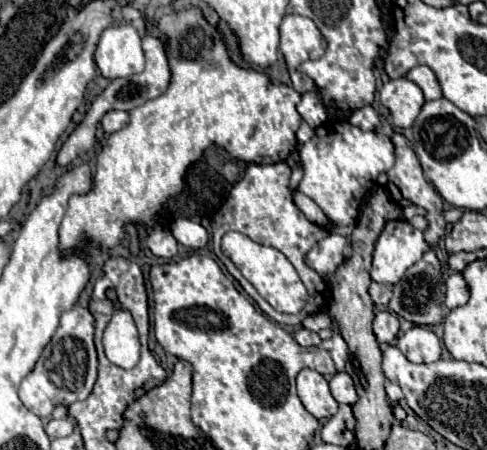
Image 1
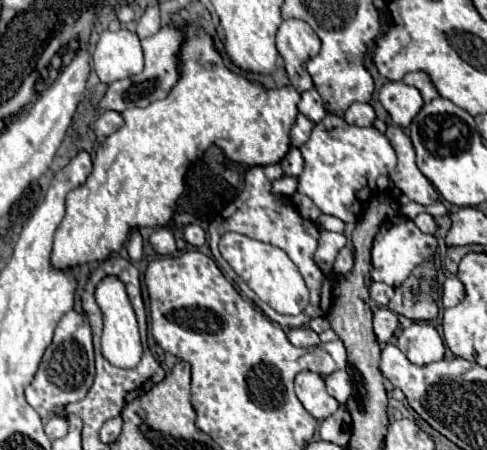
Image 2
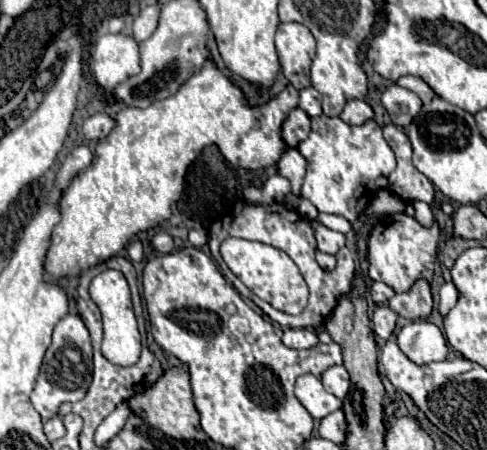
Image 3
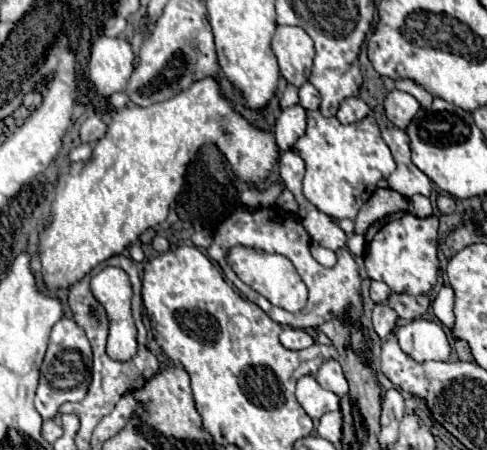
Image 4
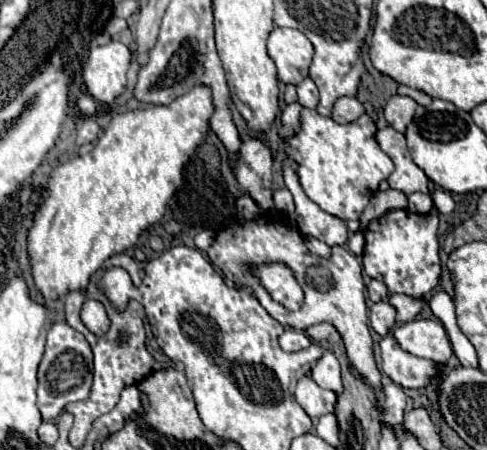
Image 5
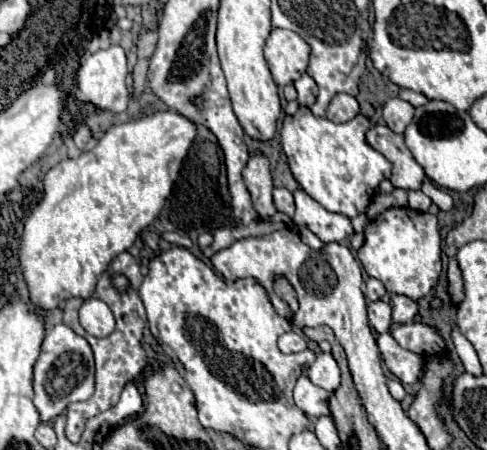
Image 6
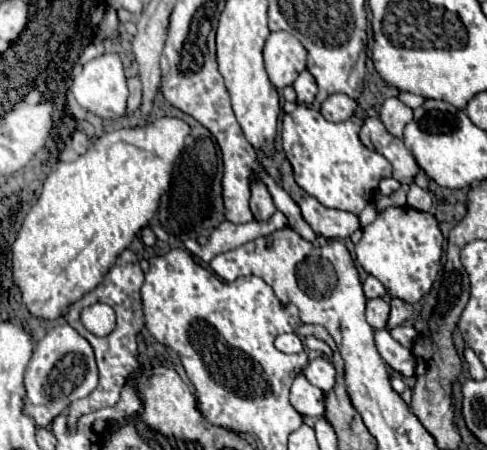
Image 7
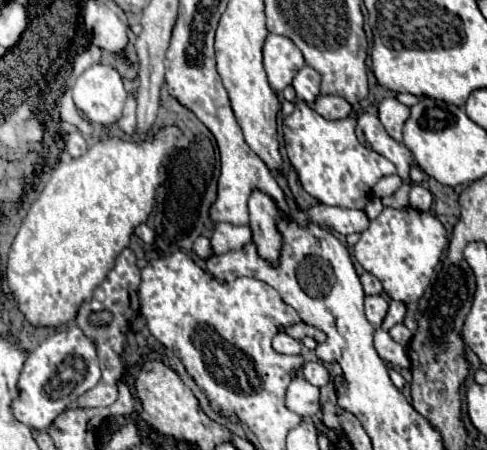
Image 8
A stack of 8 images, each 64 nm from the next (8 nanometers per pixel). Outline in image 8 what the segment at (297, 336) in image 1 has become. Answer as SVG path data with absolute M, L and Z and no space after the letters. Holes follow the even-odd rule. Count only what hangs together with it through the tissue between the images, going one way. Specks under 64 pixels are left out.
M276 334L272 340L272 348L278 354L300 354L300 342L286 334Z

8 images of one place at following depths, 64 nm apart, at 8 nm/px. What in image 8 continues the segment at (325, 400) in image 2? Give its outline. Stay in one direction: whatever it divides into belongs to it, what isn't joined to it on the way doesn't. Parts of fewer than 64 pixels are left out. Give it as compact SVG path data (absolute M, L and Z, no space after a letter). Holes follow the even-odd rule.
M296 376L286 390L286 408L302 418L316 416L320 412L320 390Z

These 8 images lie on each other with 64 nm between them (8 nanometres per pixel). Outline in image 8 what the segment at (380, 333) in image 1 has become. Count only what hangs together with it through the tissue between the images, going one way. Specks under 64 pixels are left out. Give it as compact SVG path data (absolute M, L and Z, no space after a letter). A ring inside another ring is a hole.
M366 296L364 298L364 308L366 308L366 318L374 328L380 328L386 312L388 312L388 302L382 296Z

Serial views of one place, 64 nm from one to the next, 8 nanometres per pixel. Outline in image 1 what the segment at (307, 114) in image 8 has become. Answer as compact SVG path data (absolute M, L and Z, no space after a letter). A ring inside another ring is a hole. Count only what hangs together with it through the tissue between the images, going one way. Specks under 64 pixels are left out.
M348 122L318 126L314 136L300 148L302 180L298 190L310 196L336 226L348 226L356 220L366 192L376 184L380 172L394 164L394 144L388 136L374 130L360 130Z

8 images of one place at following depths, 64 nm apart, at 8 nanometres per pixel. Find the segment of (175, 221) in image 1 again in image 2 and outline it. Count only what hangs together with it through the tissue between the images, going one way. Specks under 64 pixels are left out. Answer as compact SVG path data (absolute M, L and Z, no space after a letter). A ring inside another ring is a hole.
M186 226L184 228L184 238L188 244L192 244L194 248L200 248L204 246L206 242L206 232L200 228L200 226Z

